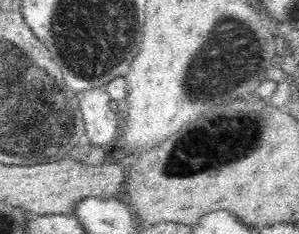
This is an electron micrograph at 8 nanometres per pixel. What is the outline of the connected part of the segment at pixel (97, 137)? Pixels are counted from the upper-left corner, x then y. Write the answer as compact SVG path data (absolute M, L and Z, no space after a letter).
M103 86L76 92L84 119L86 138L93 145L110 148L121 133L120 115L109 108L112 100Z

